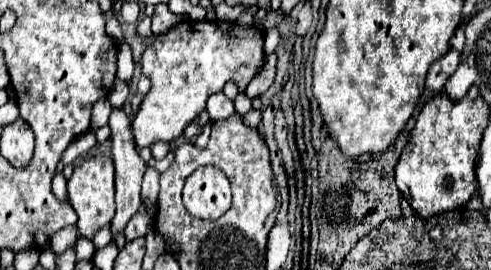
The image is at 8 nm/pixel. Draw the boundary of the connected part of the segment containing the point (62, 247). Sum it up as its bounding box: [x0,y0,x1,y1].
[50,225,78,253]

